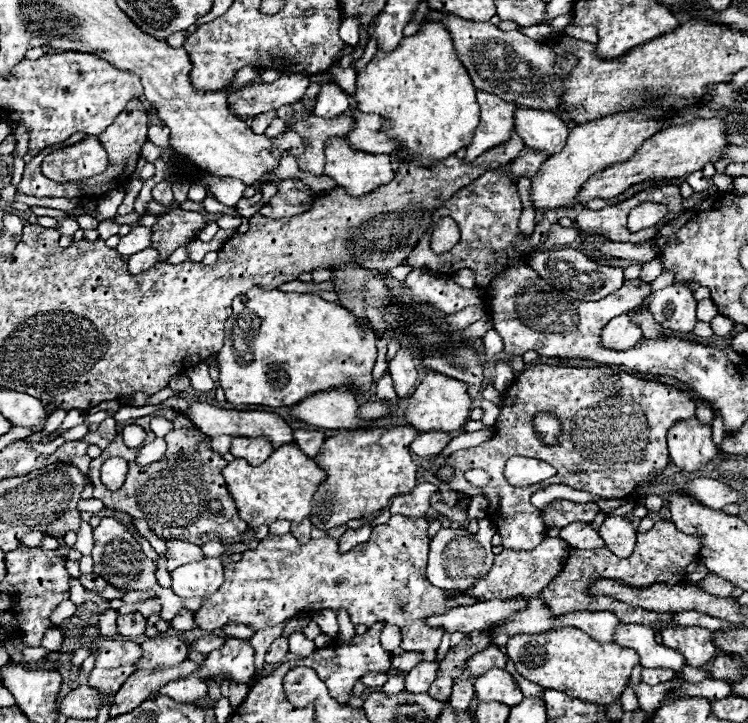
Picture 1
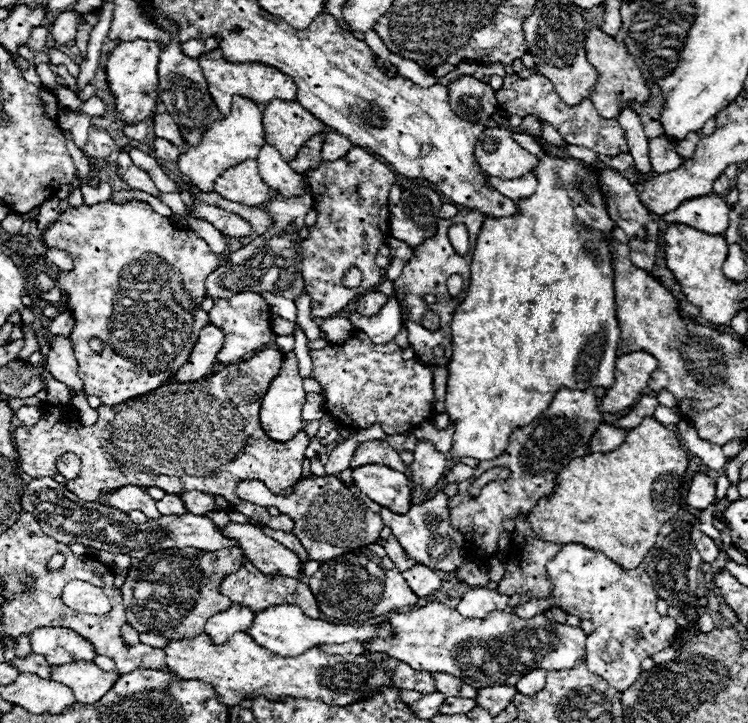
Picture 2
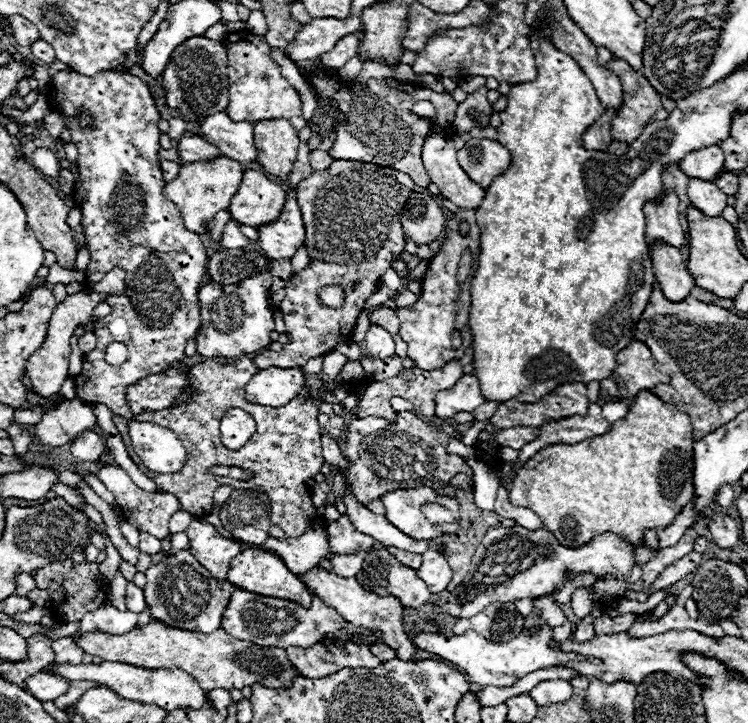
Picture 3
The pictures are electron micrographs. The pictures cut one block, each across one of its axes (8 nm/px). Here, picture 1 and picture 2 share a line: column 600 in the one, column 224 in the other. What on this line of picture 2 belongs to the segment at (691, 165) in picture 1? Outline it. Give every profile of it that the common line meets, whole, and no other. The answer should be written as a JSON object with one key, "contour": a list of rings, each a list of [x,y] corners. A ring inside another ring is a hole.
{"contour":[[[256,160],[242,162],[214,180],[214,192],[230,202],[258,206],[272,198],[272,190],[262,182]]]}

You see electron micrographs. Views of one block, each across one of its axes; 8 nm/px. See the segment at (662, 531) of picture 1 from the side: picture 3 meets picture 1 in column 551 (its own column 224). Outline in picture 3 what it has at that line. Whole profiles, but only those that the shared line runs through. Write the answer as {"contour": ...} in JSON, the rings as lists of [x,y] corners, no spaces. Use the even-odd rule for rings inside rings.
{"contour":[[[182,550],[176,556],[168,556],[166,564],[160,562],[150,566],[144,574],[148,580],[144,586],[144,598],[150,606],[152,618],[182,630],[214,632],[220,628],[220,620],[234,586],[230,582],[218,582],[212,578],[210,572],[200,562],[196,562],[188,550]]]}

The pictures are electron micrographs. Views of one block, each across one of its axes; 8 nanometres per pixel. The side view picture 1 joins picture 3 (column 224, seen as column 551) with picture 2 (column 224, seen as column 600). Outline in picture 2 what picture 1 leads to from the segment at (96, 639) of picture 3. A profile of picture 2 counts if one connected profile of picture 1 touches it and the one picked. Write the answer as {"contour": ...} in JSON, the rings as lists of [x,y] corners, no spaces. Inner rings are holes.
{"contour":[[[244,632],[234,634],[224,644],[212,644],[210,636],[206,634],[190,640],[172,640],[164,646],[164,652],[168,668],[174,676],[180,680],[202,680],[212,684],[218,692],[218,700],[226,702],[226,706],[236,706],[242,700],[250,700],[254,696],[266,696],[274,702],[286,698],[320,698],[330,706],[346,706],[372,696],[380,688],[392,686],[388,672],[382,670],[382,666],[374,666],[366,654],[330,656],[314,648],[294,658],[282,658],[252,642],[252,638]]]}

